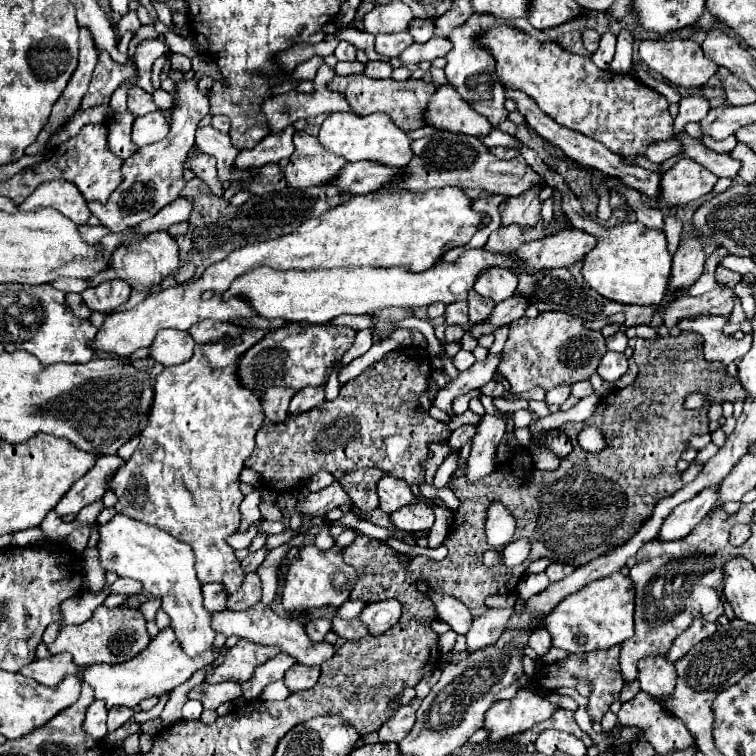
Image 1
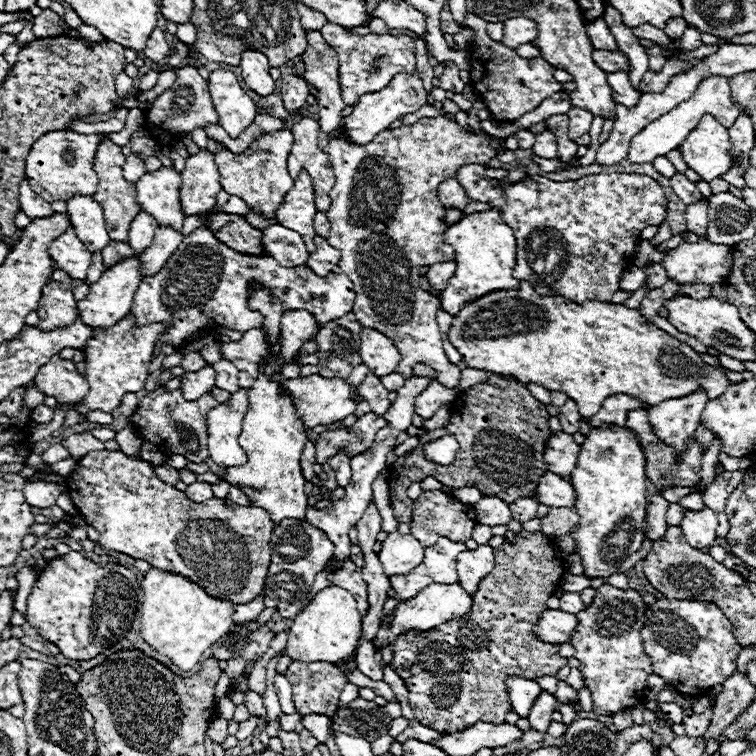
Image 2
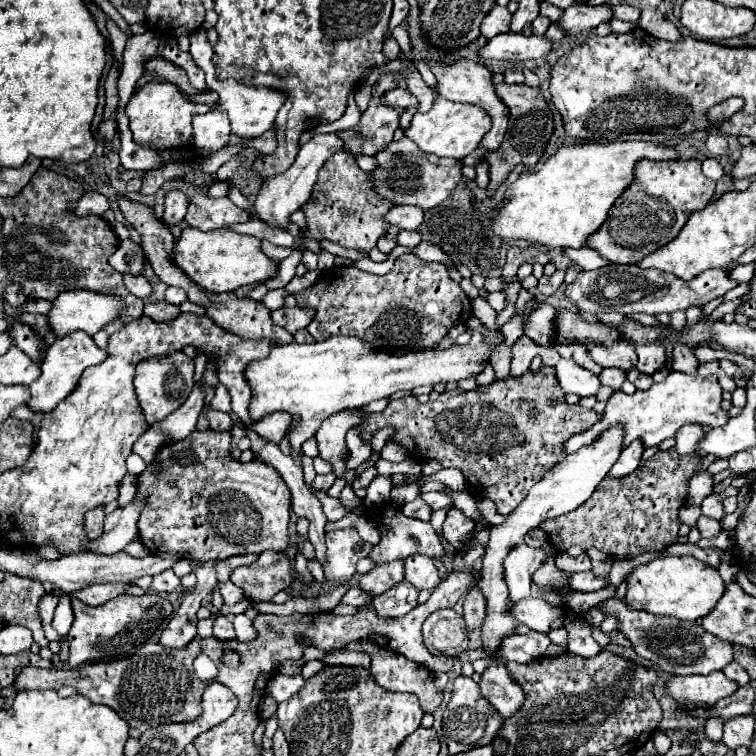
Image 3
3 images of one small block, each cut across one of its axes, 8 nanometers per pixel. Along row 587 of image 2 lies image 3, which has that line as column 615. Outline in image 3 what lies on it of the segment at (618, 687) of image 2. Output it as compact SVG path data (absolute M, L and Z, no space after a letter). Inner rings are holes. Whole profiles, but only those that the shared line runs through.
M604 600L602 608L606 614L616 614L620 624L618 630L632 642L632 648L646 660L654 662L668 674L710 674L714 670L722 670L734 660L732 644L724 644L724 640L704 632L698 622L682 622L672 616L652 616L644 610L634 610L624 604L624 600Z

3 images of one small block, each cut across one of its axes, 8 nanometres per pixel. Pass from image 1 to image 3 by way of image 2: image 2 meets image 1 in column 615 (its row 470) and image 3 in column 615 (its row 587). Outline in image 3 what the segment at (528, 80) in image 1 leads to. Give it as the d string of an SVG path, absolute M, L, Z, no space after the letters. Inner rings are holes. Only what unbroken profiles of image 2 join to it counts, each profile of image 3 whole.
M692 158L692 160L664 160L664 162L640 160L640 164L636 164L636 180L632 180L632 184L620 194L616 204L612 204L608 218L592 236L588 236L586 246L596 250L602 258L606 258L612 264L636 264L644 256L648 256L650 252L654 252L654 250L662 248L664 244L668 244L670 240L674 240L678 236L678 232L682 230L682 226L686 224L688 216L694 210L702 210L710 202L710 198L714 194L714 186L716 186L716 182L708 180L702 174L700 160L696 160L696 158Z

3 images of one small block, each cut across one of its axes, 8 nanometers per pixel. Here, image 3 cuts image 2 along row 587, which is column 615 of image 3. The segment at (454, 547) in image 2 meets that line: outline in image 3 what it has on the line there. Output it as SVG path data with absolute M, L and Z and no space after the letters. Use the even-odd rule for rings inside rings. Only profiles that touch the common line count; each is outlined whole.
M670 372L664 382L652 384L648 390L636 390L632 396L624 394L622 390L616 390L606 404L606 412L602 418L588 428L586 432L574 434L564 442L564 452L576 452L582 446L592 444L596 438L604 434L604 430L612 426L620 426L624 430L624 440L622 448L626 448L630 442L640 440L644 448L658 446L662 440L674 438L674 434L684 426L684 424L706 424L712 428L724 426L730 416L720 408L720 400L716 400L716 376L688 376L682 372Z

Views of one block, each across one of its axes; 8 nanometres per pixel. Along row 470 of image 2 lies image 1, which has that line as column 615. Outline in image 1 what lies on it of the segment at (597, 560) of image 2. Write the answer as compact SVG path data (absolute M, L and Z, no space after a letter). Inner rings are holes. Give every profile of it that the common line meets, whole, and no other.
M620 572L600 578L596 582L586 584L580 592L566 596L550 614L546 620L546 630L552 634L552 642L556 648L564 648L566 652L578 654L578 652L592 652L592 650L608 649L616 644L622 644L624 640L634 636L634 584L630 576L624 576Z

